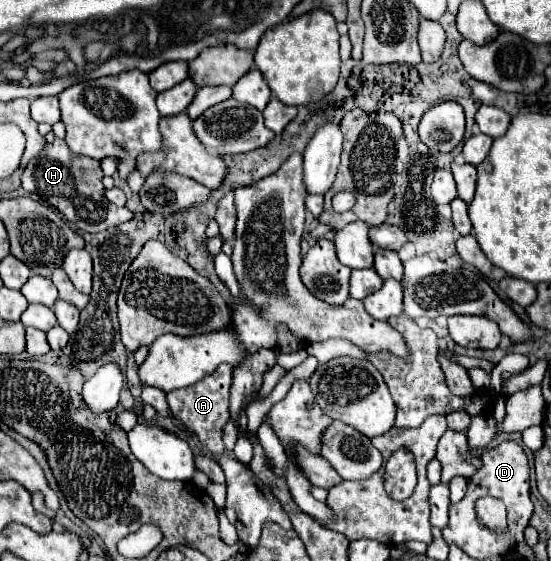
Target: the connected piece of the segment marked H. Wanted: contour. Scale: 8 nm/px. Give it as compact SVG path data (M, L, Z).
M55 138L55 144L45 144L41 154L27 164L21 176L23 188L27 192L39 194L43 200L55 206L69 222L73 222L85 232L101 232L133 218L133 214L127 208L119 208L105 198L105 186L101 178L101 162L73 154L67 142L61 138Z

